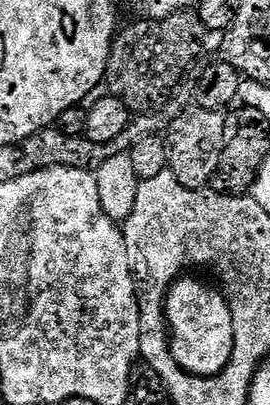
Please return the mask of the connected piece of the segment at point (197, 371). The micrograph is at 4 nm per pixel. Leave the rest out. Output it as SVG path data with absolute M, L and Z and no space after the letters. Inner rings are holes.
M189 275L169 286L163 297L165 323L168 328L169 347L175 357L178 370L186 369L188 376L210 379L216 378L227 367L228 354L215 350L215 343L228 334L228 314L220 305L221 290L211 289ZM189 277L189 278L187 278ZM218 301L218 303L216 302Z

